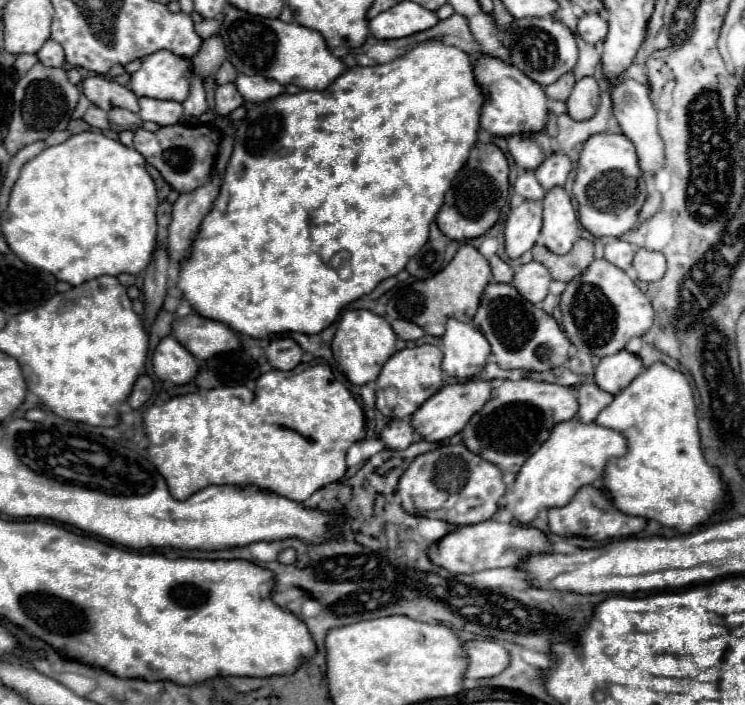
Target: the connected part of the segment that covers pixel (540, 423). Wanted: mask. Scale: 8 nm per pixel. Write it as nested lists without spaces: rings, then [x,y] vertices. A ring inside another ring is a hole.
[[[522,378],[518,382],[502,380],[492,390],[492,398],[486,406],[470,418],[462,436],[468,450],[476,452],[484,460],[500,466],[502,470],[518,470],[524,460],[534,454],[544,440],[548,440],[552,428],[558,422],[574,418],[576,412],[578,400],[570,386],[536,382],[530,378]]]

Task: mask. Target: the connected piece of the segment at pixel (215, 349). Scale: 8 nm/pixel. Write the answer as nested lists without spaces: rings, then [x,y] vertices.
[[[196,312],[174,322],[172,336],[186,346],[198,360],[208,360],[220,352],[242,348],[240,336],[222,322],[198,316]]]

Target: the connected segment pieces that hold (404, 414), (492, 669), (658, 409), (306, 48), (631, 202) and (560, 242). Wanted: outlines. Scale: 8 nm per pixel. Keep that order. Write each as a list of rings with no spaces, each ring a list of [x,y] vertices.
[[[422,344],[416,348],[404,348],[396,352],[382,368],[376,380],[376,408],[386,418],[408,418],[412,416],[430,396],[434,396],[442,384],[442,368],[440,368],[442,352],[438,346]]]
[[[470,640],[464,642],[468,654],[466,678],[490,678],[500,674],[508,666],[508,652],[494,640]]]
[[[654,362],[628,388],[616,394],[614,402],[594,422],[618,430],[628,438],[626,456],[612,458],[600,482],[620,512],[656,520],[662,526],[688,534],[716,512],[728,508],[724,504],[728,500],[724,496],[724,482],[704,458],[694,392],[680,370]]]
[[[226,6],[220,36],[224,40],[230,62],[236,66],[240,74],[268,76],[284,86],[296,84],[304,90],[324,90],[328,84],[332,84],[332,80],[336,80],[336,76],[348,70],[346,64],[328,50],[328,46],[324,44],[324,36],[320,36],[320,32],[312,32],[312,28],[304,28],[296,22],[288,24],[278,18],[262,18]]]
[[[624,134],[590,136],[580,152],[572,192],[578,200],[578,214],[582,226],[596,238],[620,238],[624,232],[632,230],[638,224],[638,214],[646,200],[646,182],[638,166],[634,144]]]
[[[552,188],[544,196],[544,228],[540,242],[554,254],[566,254],[578,236],[578,214],[564,188]]]

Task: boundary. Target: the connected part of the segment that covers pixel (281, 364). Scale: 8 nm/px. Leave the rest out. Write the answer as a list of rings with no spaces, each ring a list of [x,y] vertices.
[[[278,338],[272,340],[270,346],[266,348],[268,362],[276,370],[294,370],[302,362],[302,348],[290,340],[290,338]]]

